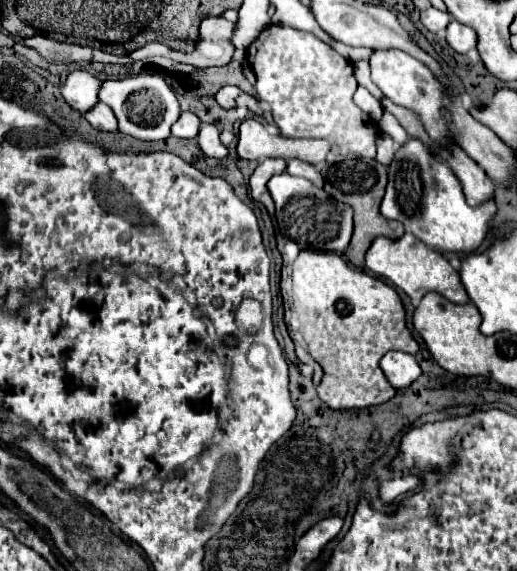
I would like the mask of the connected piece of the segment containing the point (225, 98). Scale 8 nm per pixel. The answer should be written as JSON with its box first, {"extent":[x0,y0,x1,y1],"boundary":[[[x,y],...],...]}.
{"extent":[215,87,243,109],"boundary":[[[223,87],[223,89],[217,91],[215,99],[217,99],[217,103],[219,103],[223,109],[231,109],[231,107],[237,105],[237,101],[239,101],[241,95],[243,95],[243,93],[241,93],[237,87]]]}

